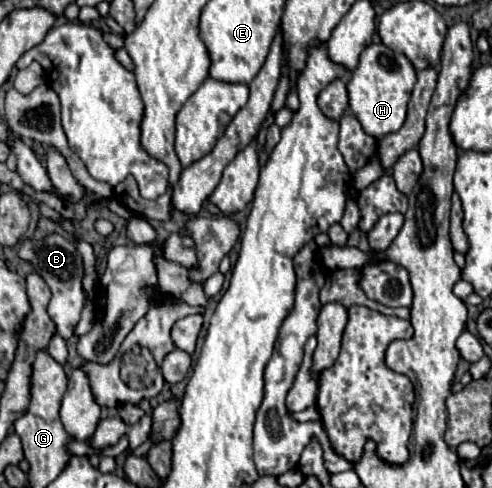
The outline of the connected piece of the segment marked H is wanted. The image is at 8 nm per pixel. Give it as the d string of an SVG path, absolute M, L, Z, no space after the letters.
M369 44L361 56L357 68L351 72L351 80L347 82L347 96L353 116L361 122L361 128L375 136L377 140L385 134L397 132L407 114L407 102L411 96L411 88L415 84L415 68L407 60L407 56L393 52L383 44Z

